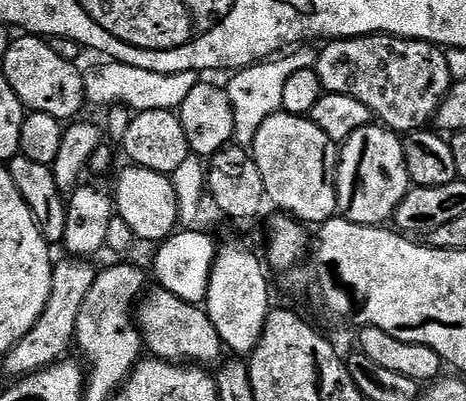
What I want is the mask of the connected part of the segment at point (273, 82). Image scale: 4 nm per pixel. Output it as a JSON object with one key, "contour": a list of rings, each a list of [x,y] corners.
{"contour":[[[310,44],[303,45],[293,52],[283,53],[273,60],[255,62],[246,69],[237,71],[233,75],[231,84],[226,88],[228,100],[232,100],[232,120],[234,121],[234,142],[245,148],[253,147],[256,140],[256,132],[260,132],[260,124],[268,120],[268,116],[279,113],[282,110],[284,100],[284,88],[292,72],[312,70],[318,65],[319,51]]]}

